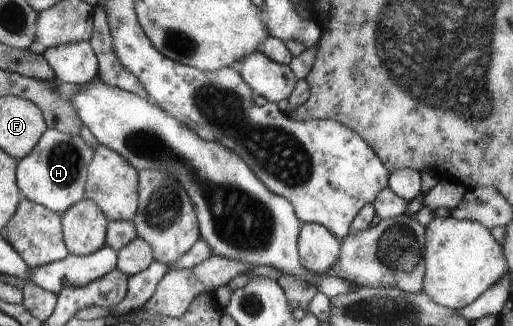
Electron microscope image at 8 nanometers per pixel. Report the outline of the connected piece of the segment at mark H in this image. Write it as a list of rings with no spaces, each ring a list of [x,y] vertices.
[[[49,129],[34,152],[19,163],[19,183],[24,192],[24,197],[65,214],[76,203],[87,198],[90,166],[92,166],[96,153],[97,150],[94,151],[94,148],[81,135],[66,134],[66,132],[58,129]]]

